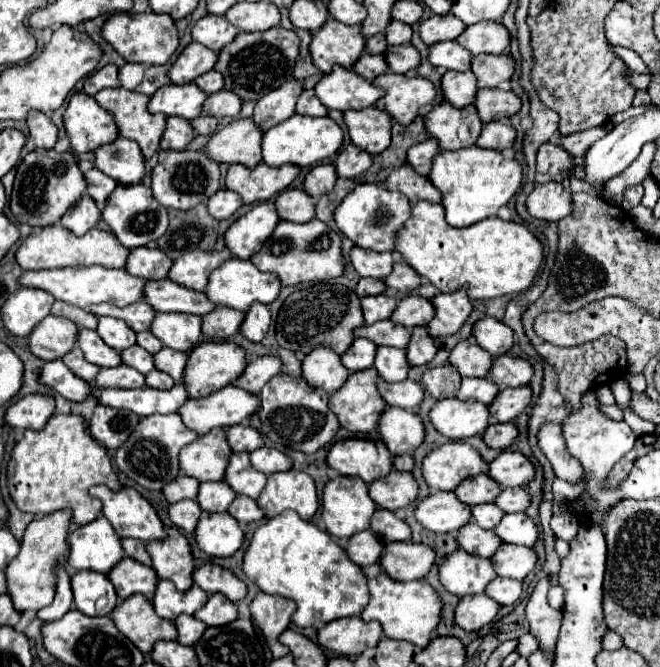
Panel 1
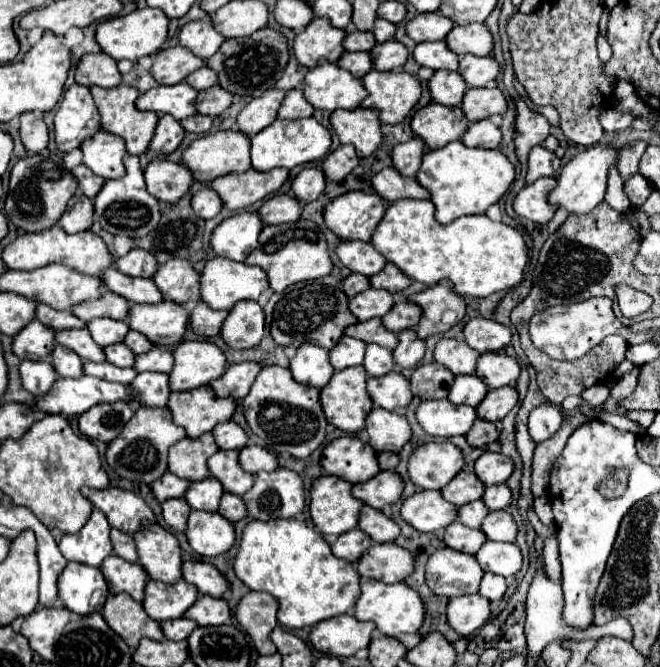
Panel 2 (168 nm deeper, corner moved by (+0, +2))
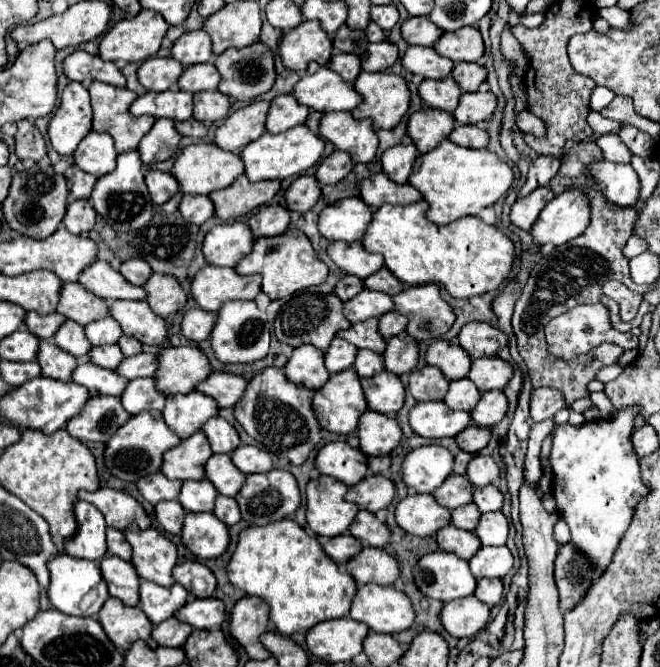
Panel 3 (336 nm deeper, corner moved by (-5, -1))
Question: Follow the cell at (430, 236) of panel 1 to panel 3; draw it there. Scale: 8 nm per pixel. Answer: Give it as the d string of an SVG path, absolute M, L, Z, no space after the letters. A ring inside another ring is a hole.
M427 203L411 205L381 205L367 233L363 247L385 257L387 269L401 281L411 285L439 283L453 297L475 297L495 291L509 277L515 265L515 243L497 227L483 223L479 217L463 217L449 225L427 221Z

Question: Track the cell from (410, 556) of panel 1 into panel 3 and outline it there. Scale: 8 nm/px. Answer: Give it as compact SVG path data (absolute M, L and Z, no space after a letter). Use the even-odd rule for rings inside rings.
M363 547L363 551L347 563L347 573L351 573L351 577L359 585L393 585L399 577L399 563L395 561L395 557L385 553L385 549Z

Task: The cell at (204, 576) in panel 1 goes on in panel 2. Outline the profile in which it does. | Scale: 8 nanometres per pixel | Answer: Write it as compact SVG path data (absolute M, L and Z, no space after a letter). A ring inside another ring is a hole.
M184 562L182 580L194 584L200 594L224 596L228 592L226 578L212 564L206 562Z

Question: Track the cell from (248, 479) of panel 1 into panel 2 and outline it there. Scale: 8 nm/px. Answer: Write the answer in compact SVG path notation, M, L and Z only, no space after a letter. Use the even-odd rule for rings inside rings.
M218 450L216 454L212 454L208 458L208 470L210 476L216 478L222 488L230 494L244 494L246 490L250 490L250 486L254 484L254 476L244 472L238 466L238 454L236 452L226 452L226 450Z

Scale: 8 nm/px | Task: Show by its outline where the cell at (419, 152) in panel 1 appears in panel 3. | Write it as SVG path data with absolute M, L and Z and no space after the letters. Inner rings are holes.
M401 143L401 145L395 145L391 149L387 149L381 157L381 163L383 163L383 171L397 183L407 183L409 181L409 175L411 175L411 169L415 165L419 157L419 151L415 149L413 143Z

